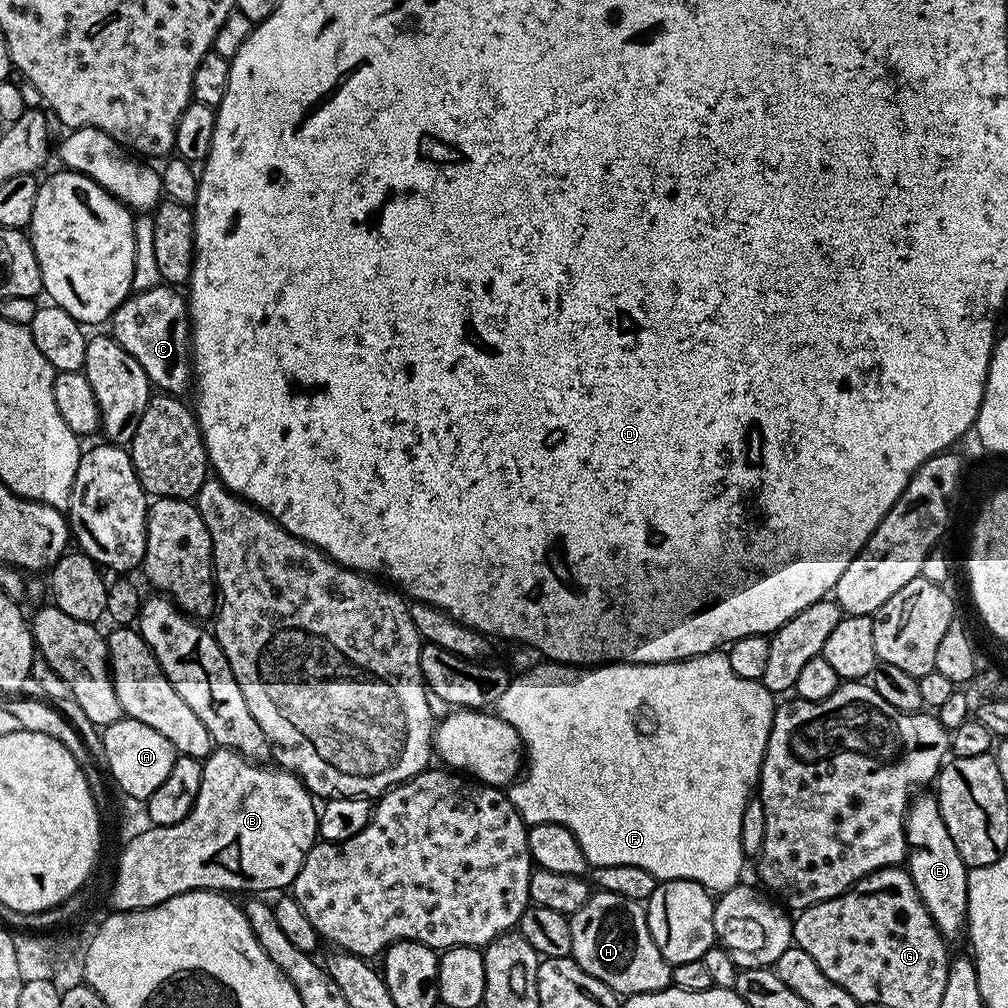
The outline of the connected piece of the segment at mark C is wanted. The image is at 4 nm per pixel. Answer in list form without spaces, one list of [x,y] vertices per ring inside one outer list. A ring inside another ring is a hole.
[[[157,286],[129,295],[112,313],[110,321],[112,339],[118,341],[122,350],[126,350],[126,354],[136,359],[142,370],[146,370],[149,385],[156,387],[157,384],[156,388],[165,394],[180,394],[180,391],[190,384],[190,317],[185,297],[176,292],[179,291],[172,286]]]

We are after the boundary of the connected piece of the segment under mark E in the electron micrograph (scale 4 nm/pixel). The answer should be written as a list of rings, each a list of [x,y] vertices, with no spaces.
[[[935,795],[918,796],[909,803],[904,821],[904,836],[908,840],[906,871],[936,929],[943,932],[945,937],[952,938],[955,932],[963,933],[966,928],[970,869],[962,862],[962,854],[958,854],[958,846],[954,846],[950,830],[946,830],[946,822],[940,816],[940,804]]]

